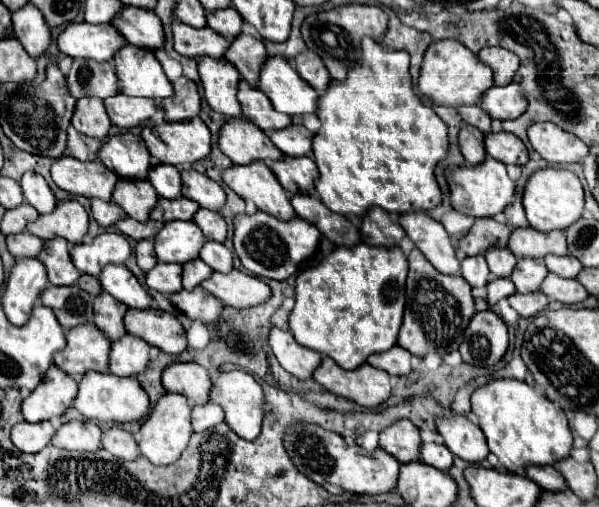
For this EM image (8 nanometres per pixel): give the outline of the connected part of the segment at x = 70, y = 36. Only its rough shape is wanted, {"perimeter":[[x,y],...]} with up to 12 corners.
{"perimeter":[[68,23],[58,51],[112,61],[126,39],[112,25]]}

